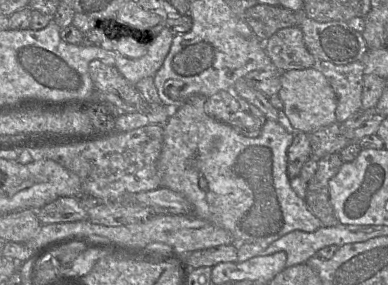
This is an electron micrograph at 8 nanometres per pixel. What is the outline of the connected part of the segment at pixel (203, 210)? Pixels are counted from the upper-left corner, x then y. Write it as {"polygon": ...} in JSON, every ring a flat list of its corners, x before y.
{"polygon":[[195,94,189,97,177,109,171,111,171,116,163,125,163,147,157,163,157,170,161,181,161,187,168,188,174,192,183,195,191,204,191,214,195,217,209,222,215,226,228,231,236,244,254,243,260,245,263,249,270,244,292,231,314,232,322,227,321,221,311,212,305,199,299,197,292,189,290,178,287,174,287,151,294,139,294,134,289,120,283,111,279,111,279,121,266,120,262,132,258,137,247,137,228,124,222,123,211,118,205,112,205,103,207,98,203,95]]}

